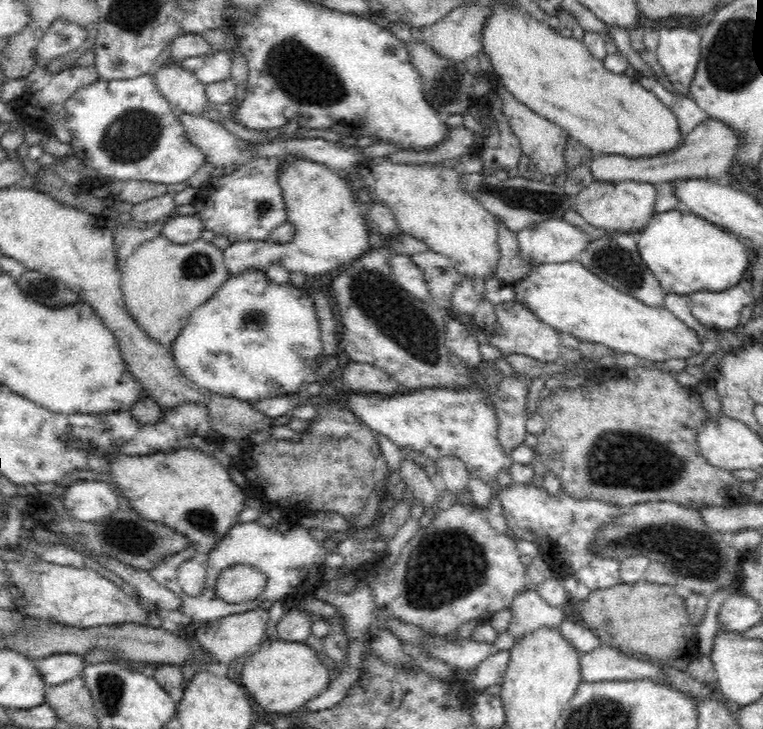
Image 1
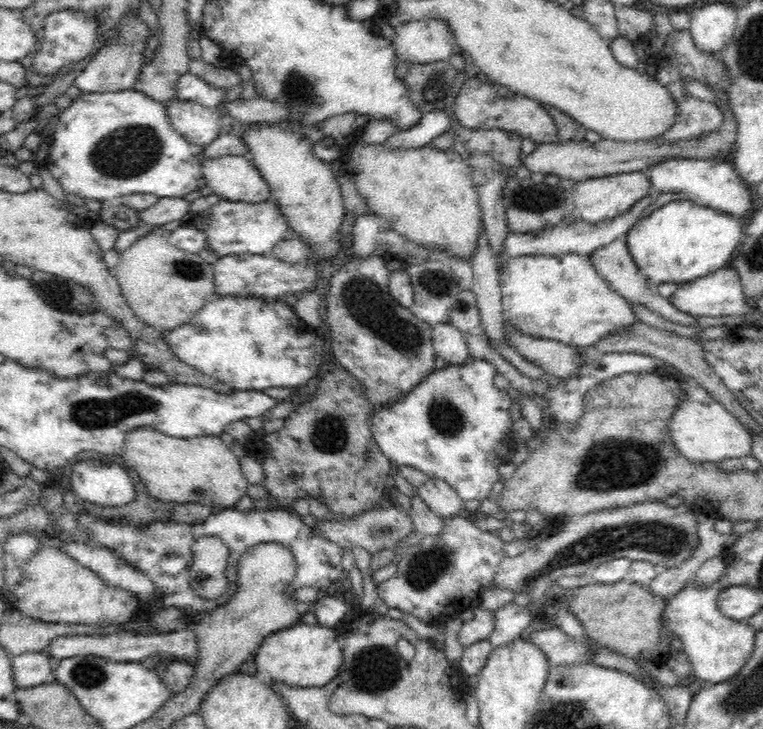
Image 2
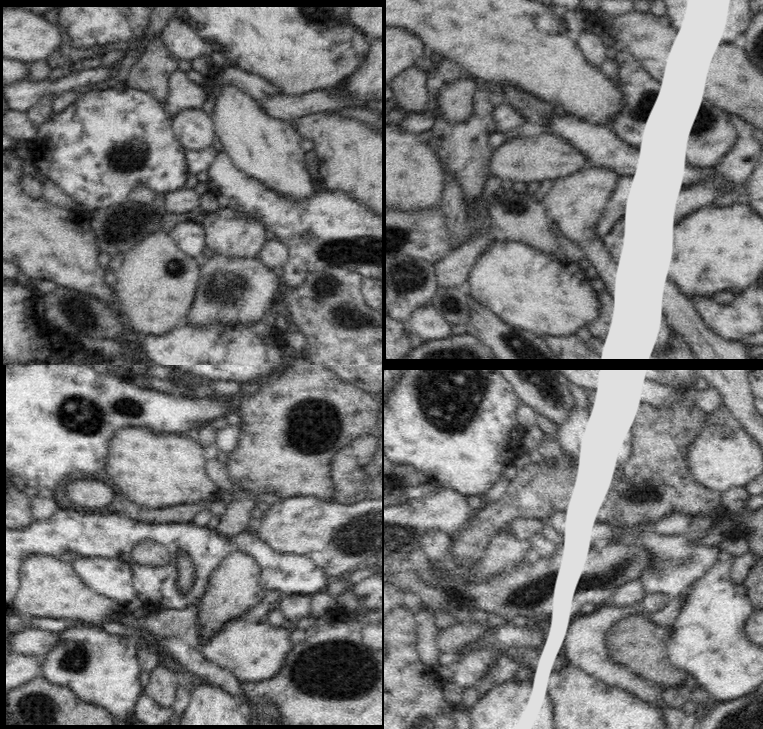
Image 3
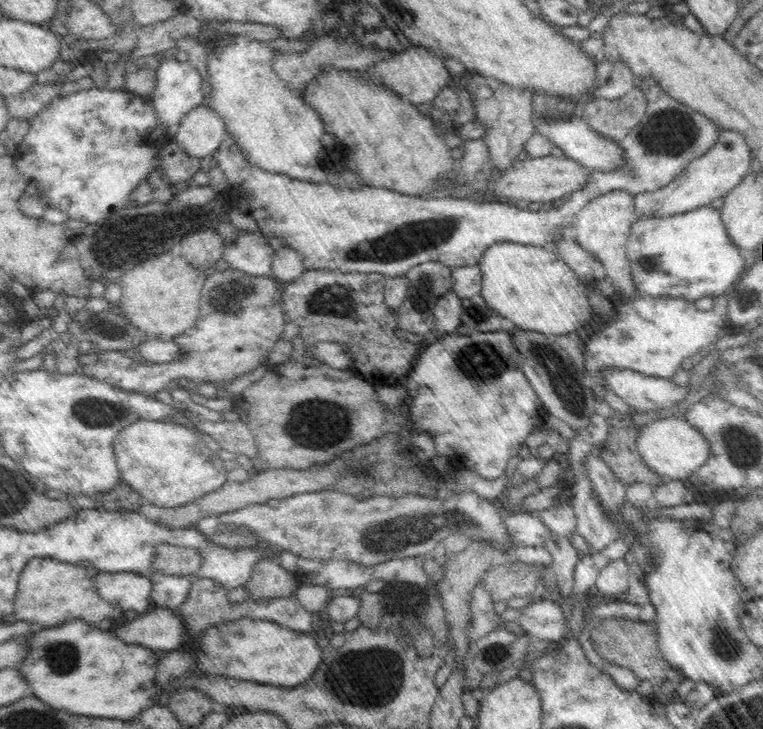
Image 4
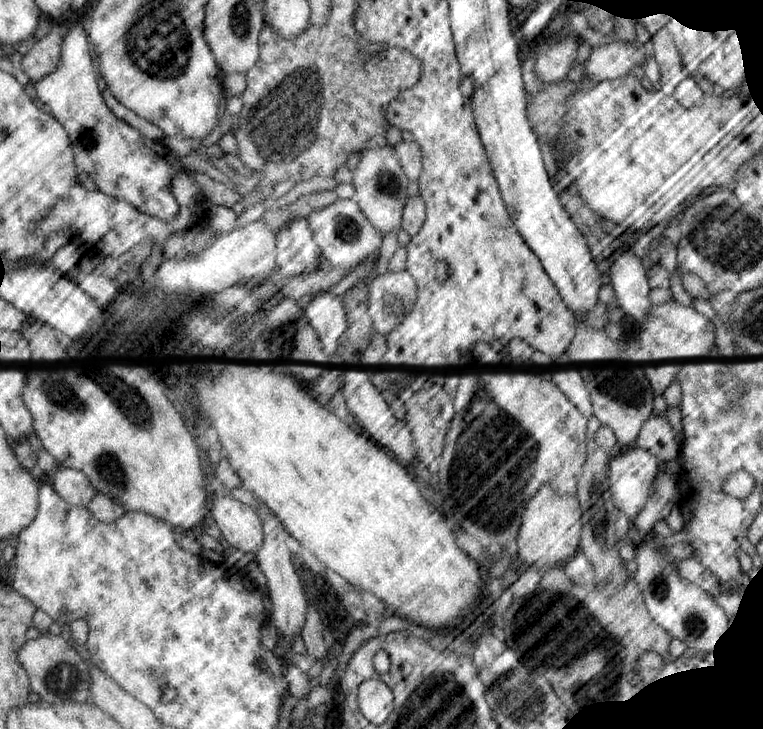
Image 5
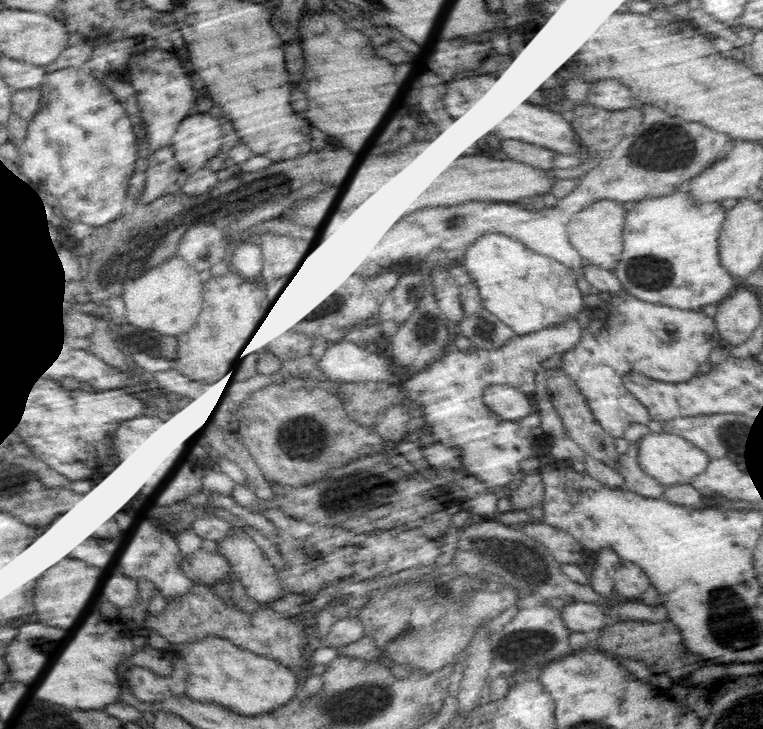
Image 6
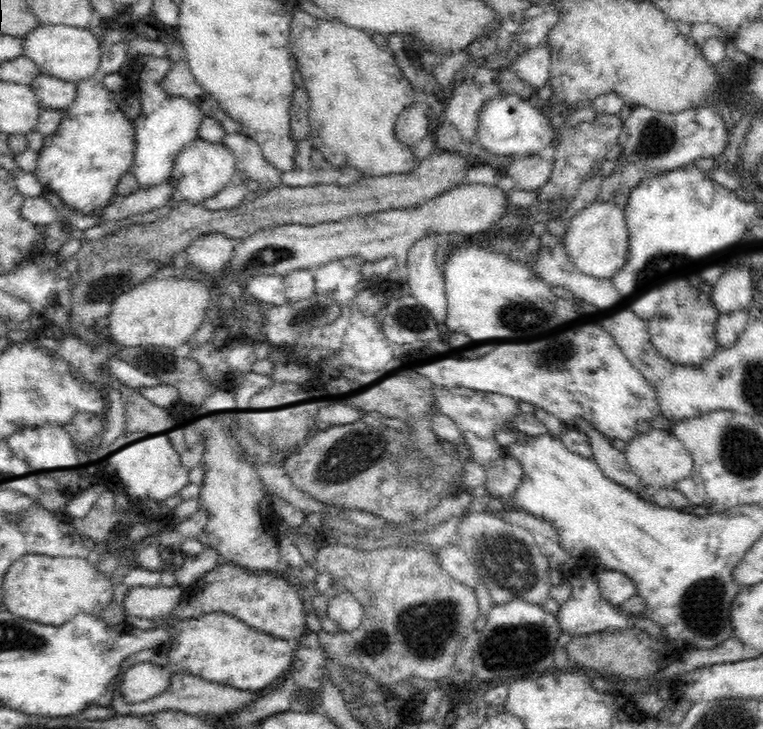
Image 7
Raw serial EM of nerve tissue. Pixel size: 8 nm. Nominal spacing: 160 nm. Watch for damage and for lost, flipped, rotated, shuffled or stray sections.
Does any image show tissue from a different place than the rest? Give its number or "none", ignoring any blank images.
5

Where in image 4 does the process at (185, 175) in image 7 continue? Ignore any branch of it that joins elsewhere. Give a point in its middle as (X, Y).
(200, 133)

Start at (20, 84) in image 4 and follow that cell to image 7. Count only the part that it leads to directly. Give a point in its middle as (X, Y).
(56, 95)

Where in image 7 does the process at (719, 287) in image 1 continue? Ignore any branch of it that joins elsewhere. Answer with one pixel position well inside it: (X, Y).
(680, 232)

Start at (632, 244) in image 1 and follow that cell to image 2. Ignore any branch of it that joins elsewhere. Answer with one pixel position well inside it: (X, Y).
(615, 264)

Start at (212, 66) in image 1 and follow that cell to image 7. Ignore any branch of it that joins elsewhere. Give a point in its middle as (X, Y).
(165, 124)

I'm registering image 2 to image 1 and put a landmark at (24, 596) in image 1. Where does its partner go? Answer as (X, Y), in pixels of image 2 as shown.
(14, 585)

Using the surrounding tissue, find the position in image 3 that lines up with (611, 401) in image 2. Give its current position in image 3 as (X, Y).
(648, 418)

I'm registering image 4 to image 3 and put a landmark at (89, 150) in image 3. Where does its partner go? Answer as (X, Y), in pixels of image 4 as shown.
(80, 156)

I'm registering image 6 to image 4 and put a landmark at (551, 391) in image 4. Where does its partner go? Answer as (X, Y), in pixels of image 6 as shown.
(556, 404)

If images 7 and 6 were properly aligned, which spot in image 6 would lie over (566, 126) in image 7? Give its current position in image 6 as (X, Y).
(563, 121)

